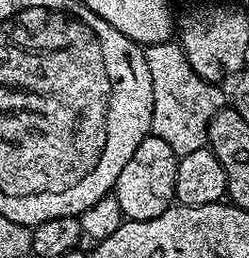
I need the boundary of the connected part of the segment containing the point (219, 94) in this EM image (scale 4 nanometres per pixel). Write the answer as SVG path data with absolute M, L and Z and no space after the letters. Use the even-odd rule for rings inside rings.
M169 40L162 44L143 47L150 68L150 80L154 88L154 112L152 113L152 134L166 140L178 156L198 152L208 146L210 120L217 112L225 109L226 94L215 82L208 82L186 60L186 52L179 41Z

